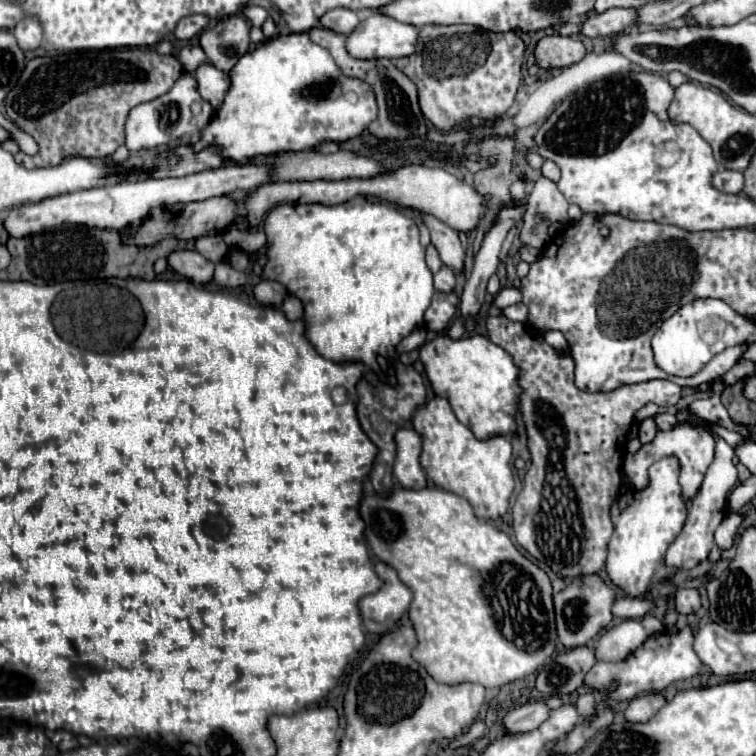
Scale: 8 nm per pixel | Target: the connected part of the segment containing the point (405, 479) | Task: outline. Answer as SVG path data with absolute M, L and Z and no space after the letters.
M401 428L395 434L397 458L393 464L393 476L403 488L425 488L427 476L419 466L421 436L413 428Z

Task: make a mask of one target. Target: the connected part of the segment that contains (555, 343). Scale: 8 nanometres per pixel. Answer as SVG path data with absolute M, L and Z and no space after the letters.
M543 330L541 336L553 348L567 348L567 340L565 340L565 336L559 330Z

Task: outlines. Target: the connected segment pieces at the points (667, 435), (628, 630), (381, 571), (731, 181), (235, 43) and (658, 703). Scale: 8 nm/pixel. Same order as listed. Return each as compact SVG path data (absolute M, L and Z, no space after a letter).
M679 424L673 430L667 432L657 432L653 442L645 444L637 454L627 454L625 456L625 474L631 478L631 484L635 490L645 490L649 486L649 466L661 460L663 456L675 456L679 458L679 484L681 484L681 496L685 502L693 500L701 488L703 476L707 466L713 462L715 456L715 438L709 432L707 426L703 424Z
M625 620L609 630L597 640L595 646L595 658L603 662L621 662L631 652L635 652L643 642L647 640L647 634L639 620Z
M375 564L377 576L383 580L383 586L369 596L359 600L359 610L363 624L373 634L385 634L393 630L395 622L407 612L411 602L411 590L399 580L397 572L383 564Z
M723 168L713 176L713 186L723 194L739 194L743 190L743 174Z
M241 14L221 18L199 36L209 62L223 72L229 72L237 64L239 56L249 50L249 42L249 22Z
M645 694L645 696L637 696L629 702L627 710L625 710L625 718L629 722L647 722L655 716L655 712L659 712L659 708L663 708L667 704L667 700L661 694Z

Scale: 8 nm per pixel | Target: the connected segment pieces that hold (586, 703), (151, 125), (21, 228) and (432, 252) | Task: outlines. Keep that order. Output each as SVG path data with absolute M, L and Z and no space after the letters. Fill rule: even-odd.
M589 690L589 692L581 694L581 696L577 698L575 706L577 706L577 710L579 710L581 716L585 716L585 718L593 716L593 712L595 712L595 698L593 698L593 692Z
M183 74L175 86L171 88L171 92L151 100L151 102L145 102L145 104L139 104L131 110L131 116L127 118L127 142L125 146L131 150L131 152L139 152L139 150L155 150L155 148L161 148L161 146L167 146L179 138L187 138L193 134L197 134L213 116L213 108L211 104L207 104L199 92L197 92L197 82L191 74ZM193 102L201 102L203 104L203 112L199 118L191 116L191 110L189 106Z
M221 164L219 168L203 170L197 174L187 174L181 178L147 178L147 180L129 180L119 182L115 186L101 186L91 190L79 190L71 194L53 196L41 200L37 204L17 206L5 218L5 228L13 238L31 236L35 232L55 228L61 224L87 224L89 228L101 230L123 230L125 226L145 218L151 210L159 206L173 206L173 204L189 204L201 202L215 196L227 196L237 190L249 192L257 186L263 186L271 180L271 166L269 164Z
M433 244L427 246L427 266L429 266L429 270L433 274L437 274L439 268L441 268L441 258L439 258L439 254L437 254L437 250L435 250Z

